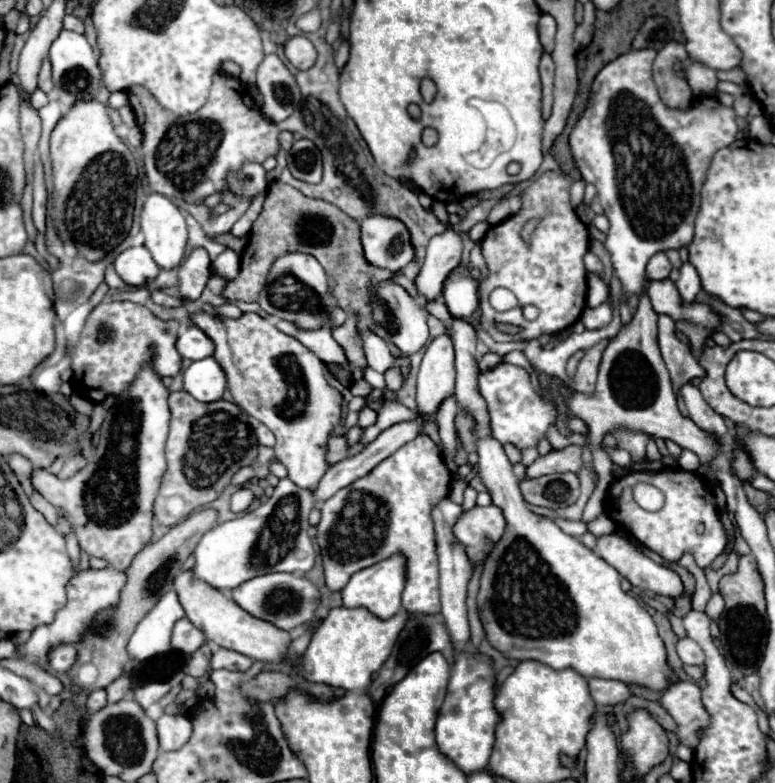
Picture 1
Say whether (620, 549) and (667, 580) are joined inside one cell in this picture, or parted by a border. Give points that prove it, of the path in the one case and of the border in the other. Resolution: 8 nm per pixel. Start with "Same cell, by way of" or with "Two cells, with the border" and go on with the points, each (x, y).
Same cell, by way of (644, 565)

